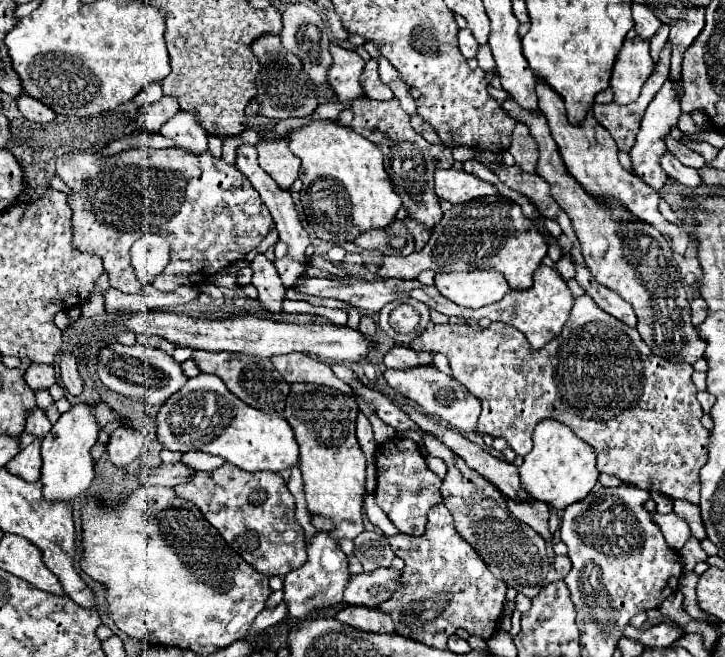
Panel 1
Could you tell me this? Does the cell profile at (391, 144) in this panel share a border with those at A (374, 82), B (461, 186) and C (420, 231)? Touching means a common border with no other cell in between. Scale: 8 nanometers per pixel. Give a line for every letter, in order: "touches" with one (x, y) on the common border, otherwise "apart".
A: touches (378, 100)
B: touches (433, 180)
C: touches (421, 222)

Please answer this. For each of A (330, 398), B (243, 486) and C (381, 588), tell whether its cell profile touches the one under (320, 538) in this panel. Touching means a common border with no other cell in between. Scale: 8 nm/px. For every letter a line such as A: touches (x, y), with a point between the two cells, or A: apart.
A: touches (333, 538)
B: touches (301, 566)
C: touches (344, 590)

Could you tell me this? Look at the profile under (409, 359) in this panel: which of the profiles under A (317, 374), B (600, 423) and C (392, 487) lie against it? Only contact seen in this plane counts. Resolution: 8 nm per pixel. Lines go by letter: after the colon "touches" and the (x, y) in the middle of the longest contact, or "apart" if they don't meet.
A: apart
B: touches (417, 350)
C: apart

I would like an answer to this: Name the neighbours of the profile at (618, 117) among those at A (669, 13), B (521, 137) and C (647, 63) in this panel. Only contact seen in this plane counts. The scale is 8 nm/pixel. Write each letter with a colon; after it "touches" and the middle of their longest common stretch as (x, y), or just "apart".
A: touches (670, 58)
B: apart
C: touches (640, 91)

